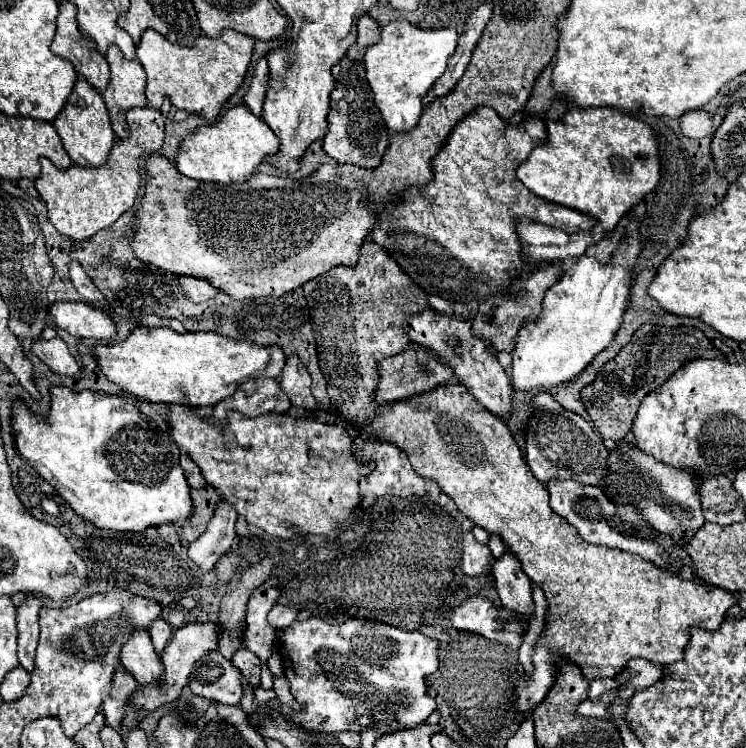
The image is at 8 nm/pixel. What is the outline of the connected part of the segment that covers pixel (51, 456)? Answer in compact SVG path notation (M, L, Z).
M50 386L50 414L48 416L38 416L38 414L30 412L30 408L24 400L12 402L12 434L14 434L14 444L16 444L16 450L20 452L20 456L28 460L28 464L56 490L56 494L60 498L64 498L70 504L70 508L76 514L84 516L86 520L90 520L98 528L108 528L108 530L116 530L116 532L142 532L148 526L158 526L158 524L164 524L164 522L176 522L176 520L188 518L192 514L190 486L188 486L184 472L180 468L180 462L178 462L176 442L170 438L170 434L166 430L160 430L146 414L142 414L140 408L128 398L100 394L100 392L94 392L94 390L78 392L78 390L66 388L66 386Z

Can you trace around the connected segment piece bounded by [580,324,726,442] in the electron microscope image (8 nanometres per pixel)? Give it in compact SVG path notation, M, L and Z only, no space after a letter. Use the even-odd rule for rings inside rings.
M644 324L642 328L638 328L632 340L602 366L602 370L596 374L596 380L580 390L584 408L592 424L598 428L600 436L616 442L622 440L632 430L632 422L642 398L648 392L660 388L670 374L674 374L684 362L694 358L726 360L724 354L716 350L698 328L664 328L656 324Z

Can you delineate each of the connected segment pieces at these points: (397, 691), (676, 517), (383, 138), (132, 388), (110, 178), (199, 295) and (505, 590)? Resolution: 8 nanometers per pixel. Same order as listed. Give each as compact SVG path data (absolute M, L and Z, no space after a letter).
M308 618L304 622L292 622L280 636L280 654L284 658L286 678L292 684L294 698L304 706L304 712L292 712L282 706L288 720L302 724L304 728L318 732L362 732L354 724L360 716L372 716L378 720L376 726L384 722L400 722L406 728L422 724L436 708L436 702L426 694L426 676L438 670L438 642L426 638L422 632L400 630L382 622L356 620L350 618L344 624L328 624L322 618Z
M630 440L618 442L608 450L608 474L600 488L616 504L632 504L642 514L642 518L660 534L668 534L676 544L684 546L688 540L704 526L704 514L698 494L698 470L676 470L656 462L650 454L636 450L636 444Z
M344 56L336 66L332 66L336 88L330 94L330 114L328 114L328 134L324 136L324 152L340 164L356 164L362 168L376 168L382 162L382 154L388 146L388 128L376 110L372 90L366 80L364 62L350 62Z
M138 326L130 332L130 336L116 344L106 346L94 346L92 354L98 362L100 372L118 388L126 390L128 394L160 402L160 404L182 404L182 406L214 406L216 402L232 396L236 388L254 376L268 376L278 378L286 356L278 346L256 346L254 342L234 342L230 338L224 338L214 332L184 332L178 334L168 328L146 328Z
M132 108L128 110L128 140L114 140L108 160L102 166L86 168L72 164L68 170L58 170L48 158L40 158L42 172L36 178L36 190L46 202L48 220L52 226L74 240L86 240L94 236L98 230L114 224L128 208L132 208L138 188L140 188L140 158L142 154L150 154L160 150L164 142L164 108Z
M180 276L178 282L180 282L180 288L184 290L184 294L188 294L188 298L190 298L192 302L206 302L208 298L214 298L216 292L218 292L208 280L190 278L190 276Z
M504 552L500 558L494 560L492 576L502 606L524 614L524 618L530 618L534 610L532 592L530 592L532 580L522 572L518 558L512 552Z

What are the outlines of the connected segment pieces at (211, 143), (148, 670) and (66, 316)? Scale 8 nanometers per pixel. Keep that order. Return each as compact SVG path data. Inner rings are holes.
M238 104L234 108L228 108L218 122L198 126L180 142L176 168L184 176L202 182L244 182L250 174L256 172L258 164L262 164L266 156L278 152L278 146L278 138L274 136L270 126L262 122L262 118L256 118L244 104Z
M136 630L132 634L132 638L122 646L120 660L122 666L136 678L140 686L158 680L164 670L160 656L154 652L150 634L146 630Z
M52 302L48 308L48 316L58 328L76 338L110 340L116 336L114 322L88 302Z

